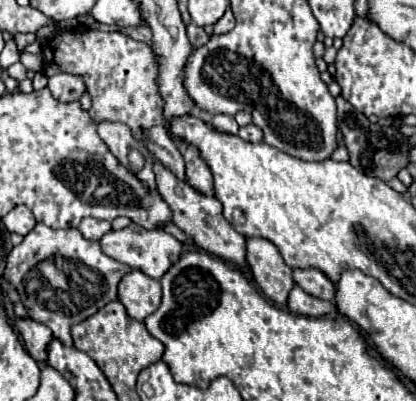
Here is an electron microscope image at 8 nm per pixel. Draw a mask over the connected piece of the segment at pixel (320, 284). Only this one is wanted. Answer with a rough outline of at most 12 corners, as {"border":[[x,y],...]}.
{"border":[[317,268],[293,270],[311,296],[333,300],[333,282]]}

